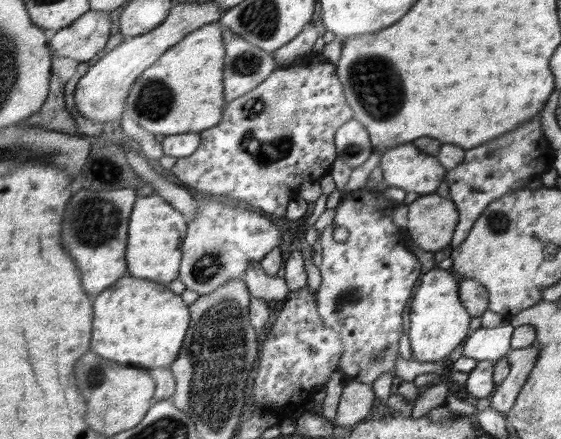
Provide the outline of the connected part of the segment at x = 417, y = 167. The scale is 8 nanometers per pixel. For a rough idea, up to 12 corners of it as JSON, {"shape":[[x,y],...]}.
{"shape":[[411,143],[382,154],[385,183],[418,195],[444,181],[438,158]]}

